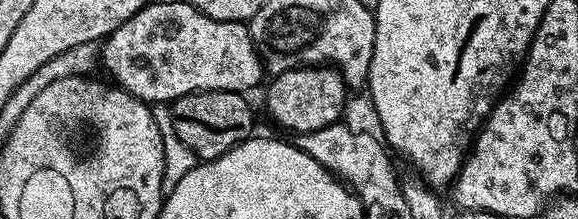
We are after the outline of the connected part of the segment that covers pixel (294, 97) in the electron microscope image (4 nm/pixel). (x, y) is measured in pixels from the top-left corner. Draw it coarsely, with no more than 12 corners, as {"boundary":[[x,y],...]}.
{"boundary":[[331,65],[295,67],[268,87],[268,111],[291,133],[322,129],[344,111]]}

